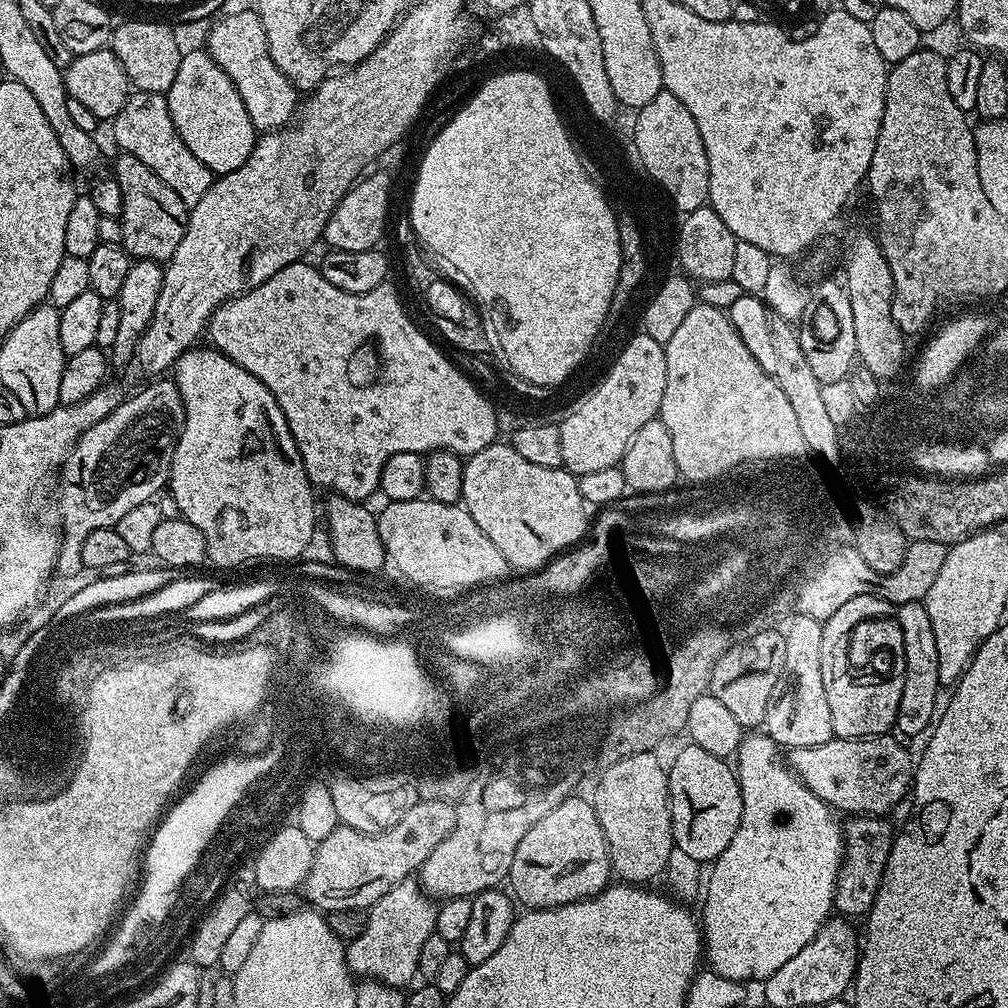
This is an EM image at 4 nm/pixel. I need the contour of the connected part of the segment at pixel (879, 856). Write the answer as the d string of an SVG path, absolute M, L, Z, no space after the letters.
M852 816L849 824L843 825L844 861L840 863L840 873L836 879L836 893L832 899L835 911L841 917L867 917L874 906L874 898L884 877L884 867L892 849L894 828L887 819L878 816Z

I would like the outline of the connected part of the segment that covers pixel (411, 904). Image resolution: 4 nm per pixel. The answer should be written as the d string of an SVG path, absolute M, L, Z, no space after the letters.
M419 879L400 880L378 902L367 909L368 921L360 937L346 948L348 970L360 978L381 980L391 988L403 989L417 975L418 950L436 930L437 905L420 886Z

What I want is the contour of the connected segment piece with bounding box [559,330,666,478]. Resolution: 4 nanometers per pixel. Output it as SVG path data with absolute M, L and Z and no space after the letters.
M643 330L637 331L637 336L630 337L617 354L604 381L565 420L559 421L564 467L577 478L593 470L617 467L623 461L626 446L630 446L630 438L646 422L659 417L662 394L666 394L664 345L654 342Z

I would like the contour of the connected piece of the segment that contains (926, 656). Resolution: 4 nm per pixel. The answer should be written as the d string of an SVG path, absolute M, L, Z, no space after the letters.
M915 600L901 604L895 609L895 612L895 622L902 630L904 685L902 686L902 702L898 702L898 714L894 728L901 737L916 736L919 732L927 733L929 731L938 712L936 699L939 698L940 691L942 691L938 678L938 645L934 642L934 626L930 626L930 614L921 601Z

